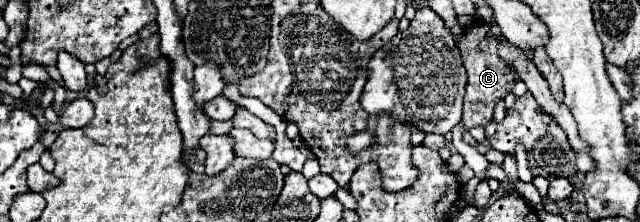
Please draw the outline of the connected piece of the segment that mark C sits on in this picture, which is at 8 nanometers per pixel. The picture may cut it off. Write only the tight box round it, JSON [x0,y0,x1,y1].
[458,17,520,129]

